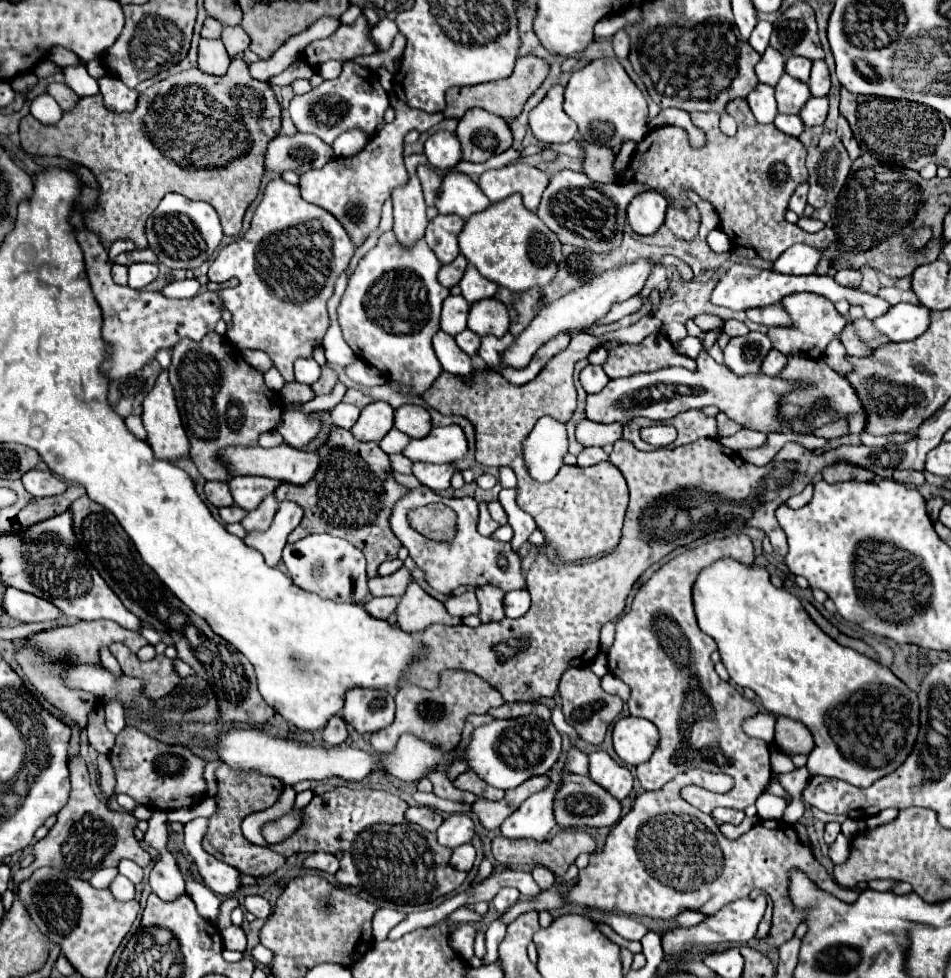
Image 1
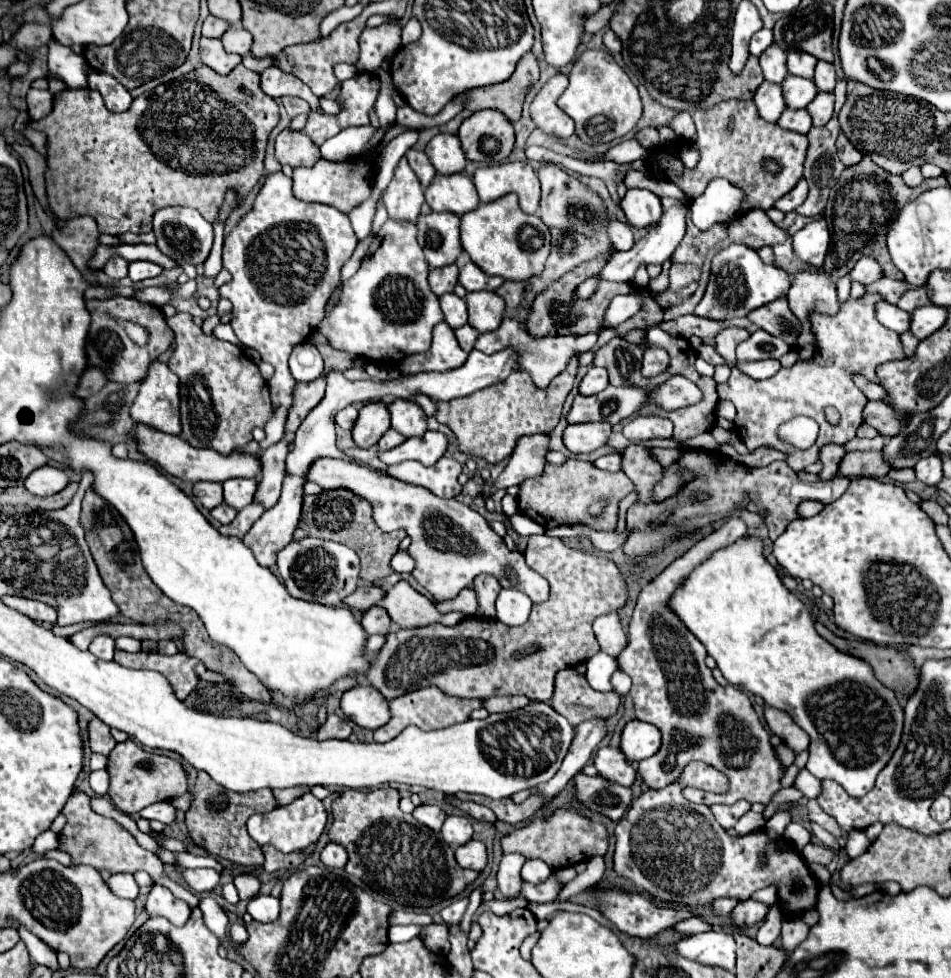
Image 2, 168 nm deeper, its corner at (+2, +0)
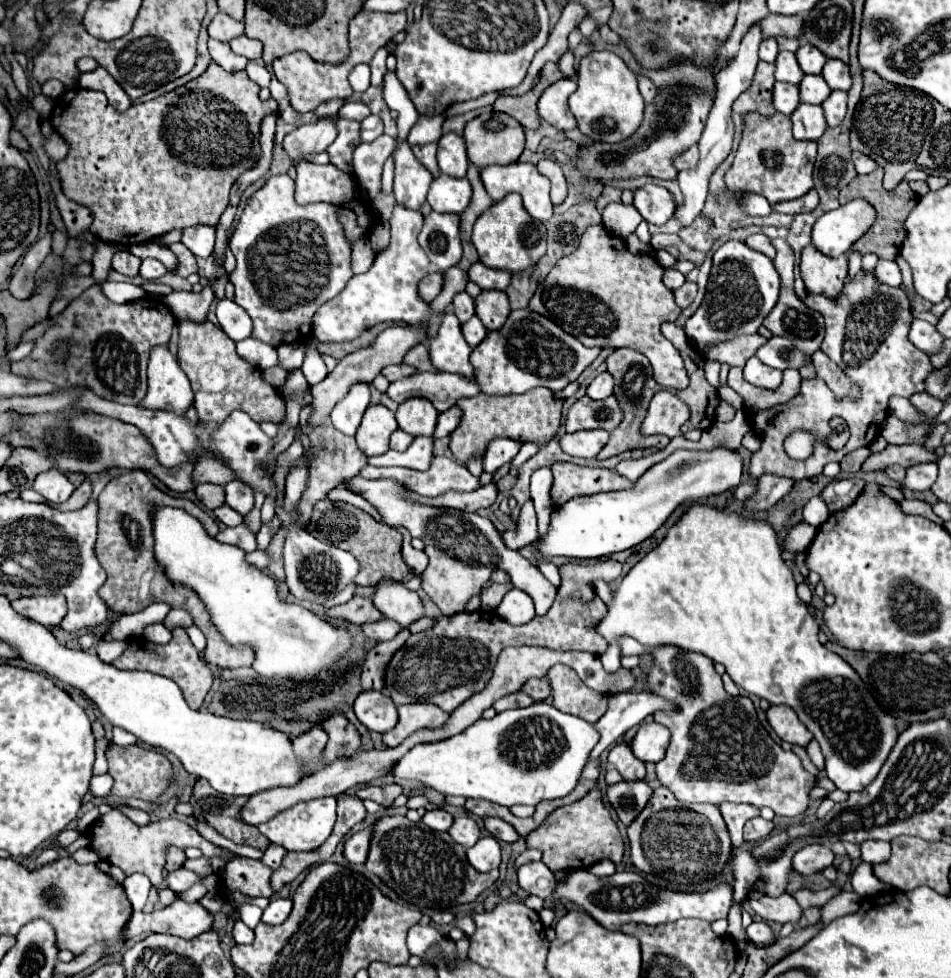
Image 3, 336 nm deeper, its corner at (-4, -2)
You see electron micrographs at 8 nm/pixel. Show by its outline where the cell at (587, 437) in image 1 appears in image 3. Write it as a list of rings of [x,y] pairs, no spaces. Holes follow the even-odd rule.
[[[582,430],[574,434],[564,434],[560,438],[560,448],[570,456],[580,458],[596,458],[596,454],[606,446],[608,442],[606,430]]]

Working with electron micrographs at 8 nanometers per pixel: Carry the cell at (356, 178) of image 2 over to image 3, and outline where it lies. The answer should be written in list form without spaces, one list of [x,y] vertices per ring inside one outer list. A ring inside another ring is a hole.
[[[298,162],[296,166],[298,178],[296,178],[296,202],[298,204],[312,204],[312,202],[328,202],[328,204],[340,204],[346,200],[352,200],[356,196],[356,180],[340,172],[336,166],[326,164],[310,164],[310,162]]]

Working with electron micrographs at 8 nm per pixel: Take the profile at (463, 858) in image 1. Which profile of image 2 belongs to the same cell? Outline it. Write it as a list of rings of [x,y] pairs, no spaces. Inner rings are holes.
[[[470,840],[456,848],[456,860],[462,868],[470,868],[480,872],[486,866],[486,846],[482,842]]]

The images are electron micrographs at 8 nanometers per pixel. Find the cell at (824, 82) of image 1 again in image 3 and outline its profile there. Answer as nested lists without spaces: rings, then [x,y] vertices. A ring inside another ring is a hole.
[[[828,60],[822,70],[822,76],[832,90],[848,90],[852,86],[850,68],[840,60]]]

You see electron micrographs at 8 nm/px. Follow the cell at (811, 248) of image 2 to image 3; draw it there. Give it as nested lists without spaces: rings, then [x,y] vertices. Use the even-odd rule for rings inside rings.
[[[856,198],[846,206],[826,212],[812,230],[812,242],[826,256],[840,256],[868,232],[876,220],[876,210],[868,200]]]

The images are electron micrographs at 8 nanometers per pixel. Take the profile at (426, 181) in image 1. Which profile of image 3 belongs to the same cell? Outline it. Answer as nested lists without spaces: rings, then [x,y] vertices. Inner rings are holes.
[[[424,144],[424,146],[412,146],[412,152],[414,152],[414,156],[434,174],[434,176],[438,176],[440,174],[440,168],[438,168],[438,164],[436,164],[436,144]]]

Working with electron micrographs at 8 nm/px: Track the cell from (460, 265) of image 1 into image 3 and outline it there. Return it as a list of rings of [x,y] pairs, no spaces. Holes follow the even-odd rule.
[[[430,272],[424,280],[418,284],[418,294],[422,296],[424,302],[432,302],[442,288],[442,274],[440,272]]]

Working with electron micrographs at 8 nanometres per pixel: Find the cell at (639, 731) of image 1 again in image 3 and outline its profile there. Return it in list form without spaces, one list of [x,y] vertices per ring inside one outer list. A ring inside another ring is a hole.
[[[644,722],[640,724],[630,748],[636,758],[642,762],[658,762],[664,758],[666,748],[670,744],[670,732],[662,724],[656,722]]]

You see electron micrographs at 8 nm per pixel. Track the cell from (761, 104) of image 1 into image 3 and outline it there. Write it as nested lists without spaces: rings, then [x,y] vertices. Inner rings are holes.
[[[776,82],[774,84],[774,106],[778,112],[790,116],[800,104],[800,90],[794,84]]]

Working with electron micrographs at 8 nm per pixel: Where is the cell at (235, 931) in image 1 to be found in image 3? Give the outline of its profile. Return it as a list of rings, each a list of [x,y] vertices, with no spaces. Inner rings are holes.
[[[236,920],[232,936],[234,936],[236,944],[252,944],[252,940],[254,940],[254,932],[242,920]]]

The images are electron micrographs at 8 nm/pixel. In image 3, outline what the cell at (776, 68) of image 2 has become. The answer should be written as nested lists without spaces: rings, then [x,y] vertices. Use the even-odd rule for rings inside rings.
[[[780,52],[776,58],[776,80],[800,84],[802,78],[804,78],[804,72],[798,66],[796,56],[792,52]]]

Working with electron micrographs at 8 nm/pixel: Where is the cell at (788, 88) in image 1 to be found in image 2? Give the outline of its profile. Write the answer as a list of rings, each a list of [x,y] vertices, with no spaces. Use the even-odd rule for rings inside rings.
[[[788,74],[788,78],[784,78],[784,82],[782,82],[782,94],[784,94],[788,108],[800,110],[800,108],[806,108],[808,102],[812,102],[816,98],[818,90],[812,80]]]

